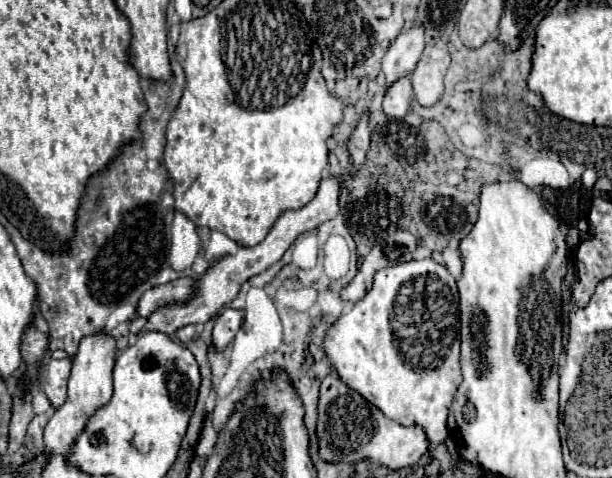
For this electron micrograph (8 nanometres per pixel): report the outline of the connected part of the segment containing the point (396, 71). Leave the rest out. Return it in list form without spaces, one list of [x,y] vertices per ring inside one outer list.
[[[413,26],[407,34],[397,36],[397,40],[389,46],[387,54],[381,60],[385,88],[395,84],[403,76],[409,76],[415,70],[423,48],[425,48],[425,34],[421,26]]]

